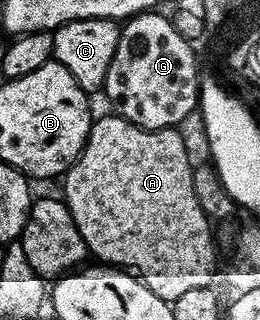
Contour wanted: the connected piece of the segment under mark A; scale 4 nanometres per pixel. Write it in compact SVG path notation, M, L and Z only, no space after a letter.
M116 115L99 119L89 126L89 138L85 140L85 146L81 154L77 156L77 161L71 166L68 173L63 177L63 200L67 208L71 211L71 219L75 219L75 227L79 235L85 240L85 248L90 254L98 257L98 262L109 267L120 267L126 271L132 271L140 277L141 282L155 295L159 295L163 300L172 303L179 299L179 295L191 291L191 287L207 287L213 285L213 233L211 222L206 217L203 207L199 207L199 199L195 199L195 187L193 186L193 165L189 161L189 153L185 150L185 141L177 134L176 128L171 129L144 129L135 123L131 123L125 117Z

